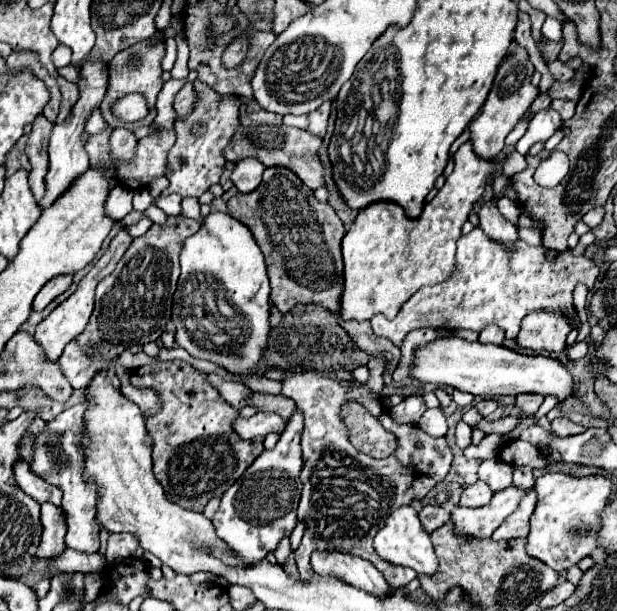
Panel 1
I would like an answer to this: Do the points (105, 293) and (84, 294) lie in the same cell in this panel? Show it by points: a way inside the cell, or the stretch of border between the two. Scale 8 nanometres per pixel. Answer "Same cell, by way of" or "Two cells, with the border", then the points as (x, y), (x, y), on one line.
Two cells, with the border (66, 346), (86, 329), (95, 306), (95, 293), (98, 284), (114, 272), (118, 262), (122, 259), (122, 256), (125, 256), (126, 250), (131, 245)

